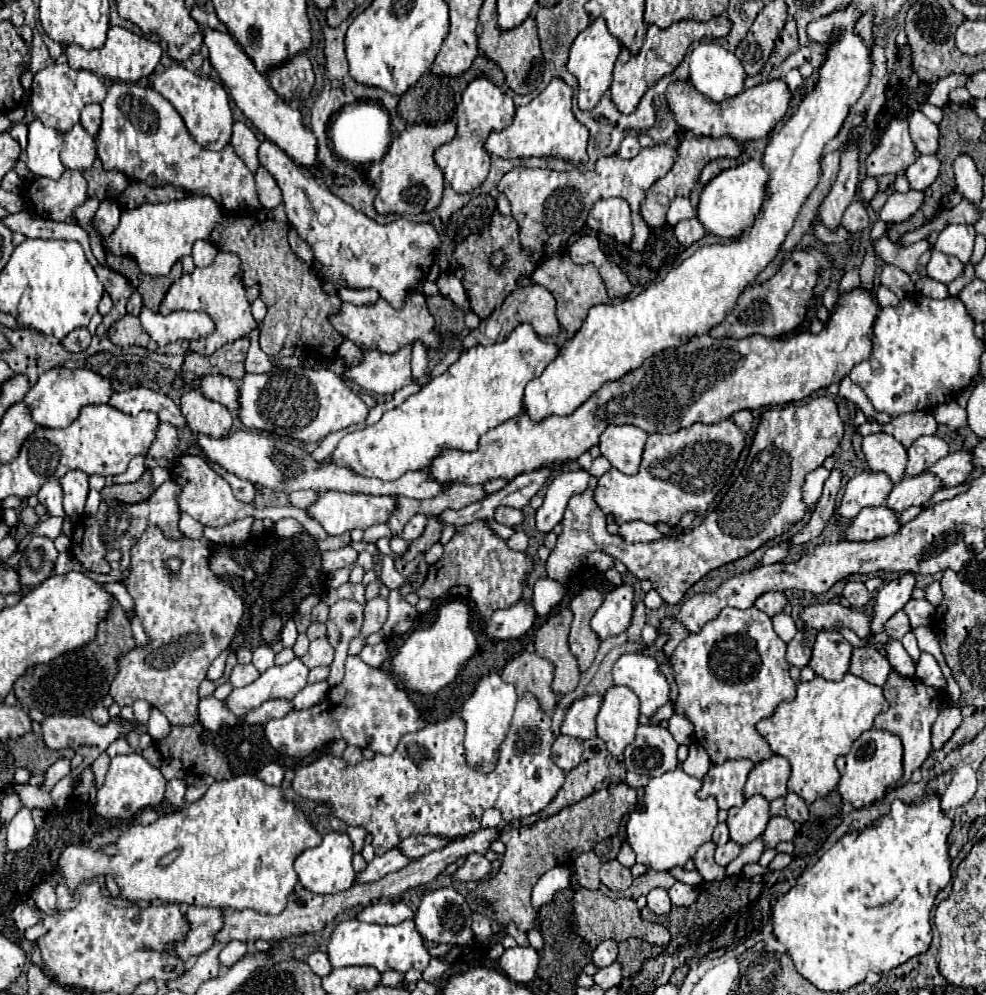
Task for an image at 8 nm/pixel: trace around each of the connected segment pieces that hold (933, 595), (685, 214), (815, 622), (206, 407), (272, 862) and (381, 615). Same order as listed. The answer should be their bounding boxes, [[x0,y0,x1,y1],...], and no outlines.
[[926,582,942,606],[668,196,696,224],[800,604,870,638],[180,390,232,438],[58,774,322,914],[362,596,388,636]]

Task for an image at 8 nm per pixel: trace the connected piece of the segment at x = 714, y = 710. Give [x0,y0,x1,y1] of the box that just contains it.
[670,606,796,764]

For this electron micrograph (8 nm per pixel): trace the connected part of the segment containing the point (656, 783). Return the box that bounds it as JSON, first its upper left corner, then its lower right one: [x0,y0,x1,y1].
[626,768,718,872]

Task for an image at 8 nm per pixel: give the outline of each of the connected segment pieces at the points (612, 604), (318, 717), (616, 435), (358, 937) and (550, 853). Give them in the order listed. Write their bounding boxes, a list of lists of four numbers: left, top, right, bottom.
[[592,584,634,640],[266,656,424,756],[600,426,648,474],[328,920,430,972],[474,782,638,932]]

